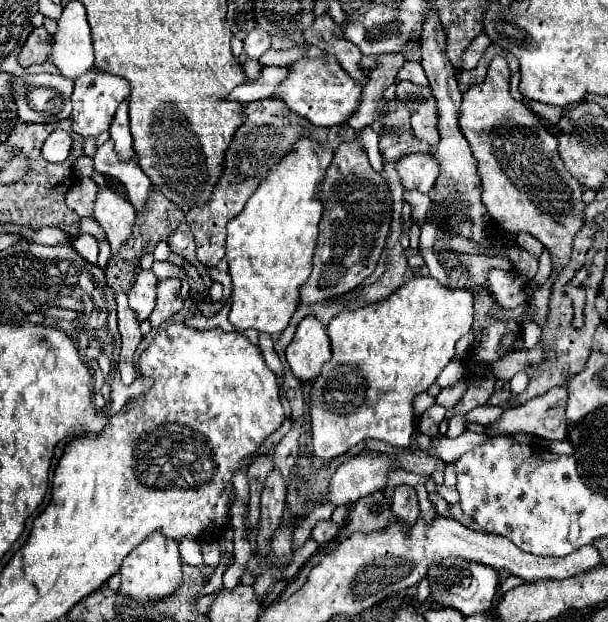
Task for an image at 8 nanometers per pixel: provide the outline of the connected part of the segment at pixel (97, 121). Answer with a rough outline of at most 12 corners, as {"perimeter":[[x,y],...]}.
{"perimeter":[[91,71],[75,81],[73,129],[109,131],[129,81]]}

